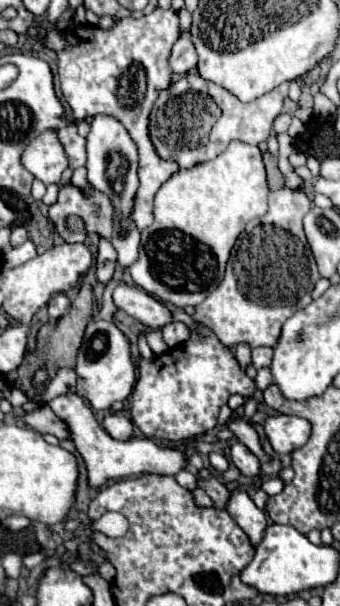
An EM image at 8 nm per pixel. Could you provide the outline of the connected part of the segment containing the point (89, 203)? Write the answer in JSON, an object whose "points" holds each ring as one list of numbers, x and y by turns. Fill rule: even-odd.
{"points":[[68,184,60,188,56,204,50,206,48,214,54,222,58,234,66,242,84,242,86,234,96,232,104,238,110,238,112,234,112,204,108,196,96,192,94,188,92,196,86,196,80,188],[70,216,78,216,84,222,84,232,70,232,66,228,66,220]]}

